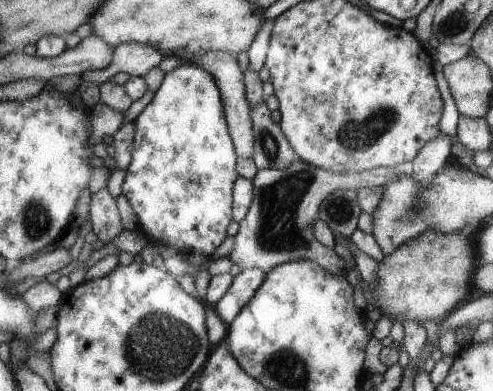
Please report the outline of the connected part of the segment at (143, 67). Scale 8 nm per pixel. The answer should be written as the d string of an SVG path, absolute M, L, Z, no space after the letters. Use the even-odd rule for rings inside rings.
M138 43L121 44L113 49L113 57L108 67L102 70L89 70L80 76L82 81L98 86L119 72L127 73L131 77L144 78L150 70L159 67L164 59L162 53L152 47Z

